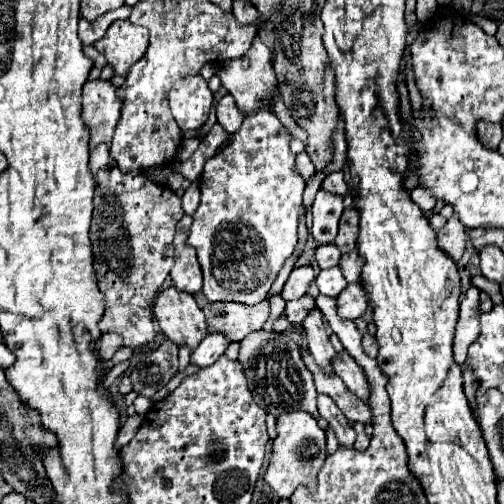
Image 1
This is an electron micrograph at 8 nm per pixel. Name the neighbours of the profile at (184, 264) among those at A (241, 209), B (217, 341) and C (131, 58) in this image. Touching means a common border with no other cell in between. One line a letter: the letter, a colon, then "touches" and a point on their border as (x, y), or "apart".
A: touches (195, 253)
B: apart
C: apart

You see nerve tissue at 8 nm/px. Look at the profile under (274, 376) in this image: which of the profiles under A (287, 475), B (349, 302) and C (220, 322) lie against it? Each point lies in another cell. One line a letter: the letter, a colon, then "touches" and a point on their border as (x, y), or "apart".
A: touches (307, 413)
B: apart
C: touches (250, 333)

